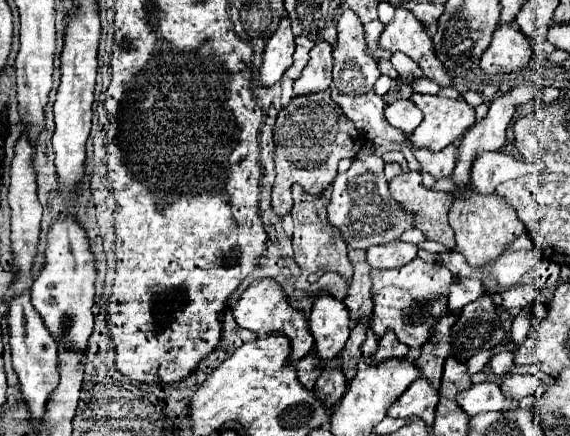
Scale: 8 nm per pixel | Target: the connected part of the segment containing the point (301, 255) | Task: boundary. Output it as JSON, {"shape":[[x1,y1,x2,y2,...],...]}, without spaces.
{"shape":[[292,185,292,197,294,197,294,205,292,205,292,217,294,217,294,259,296,263,310,271,336,271,342,277,346,277,350,281,352,277,352,263,348,259,348,249,346,249,346,241,342,239,342,233,338,233,338,229,334,229,334,225,326,219,326,217,318,217,318,209,328,207,330,199,326,195,326,191,322,191,320,195,310,195,302,189,302,185]]}

